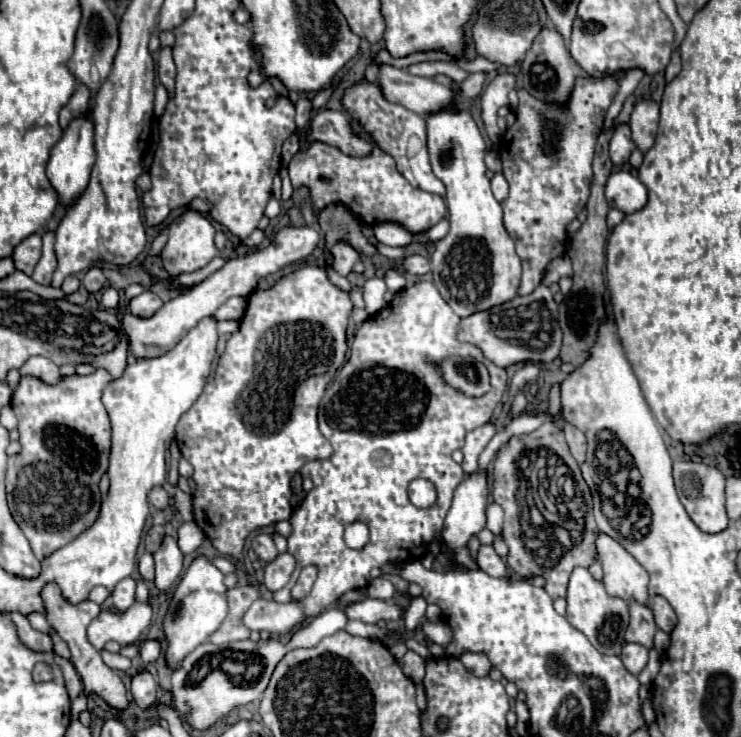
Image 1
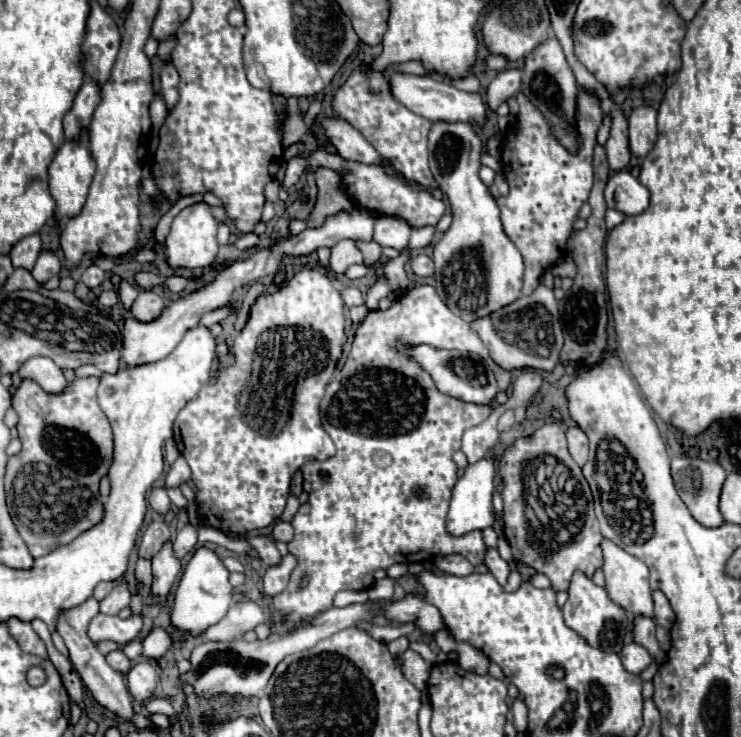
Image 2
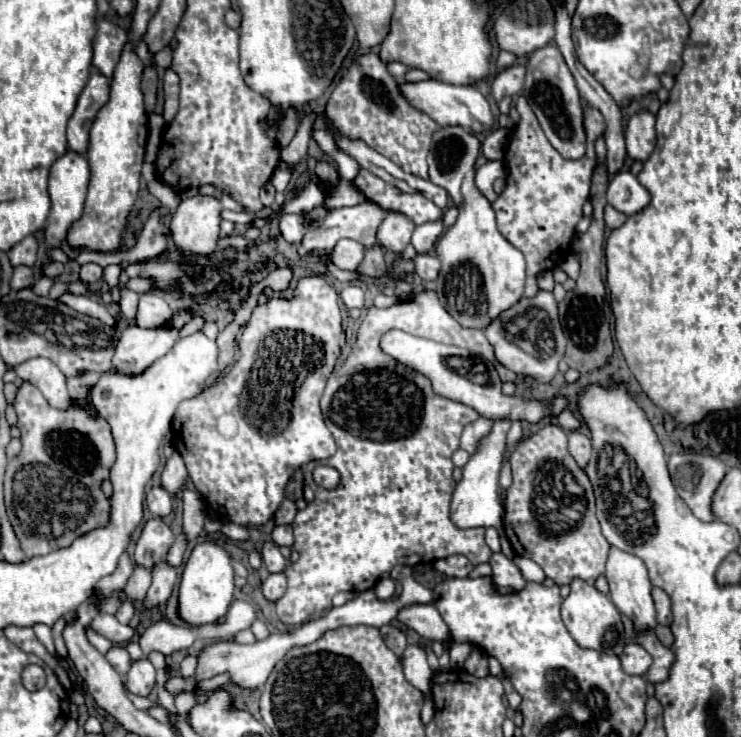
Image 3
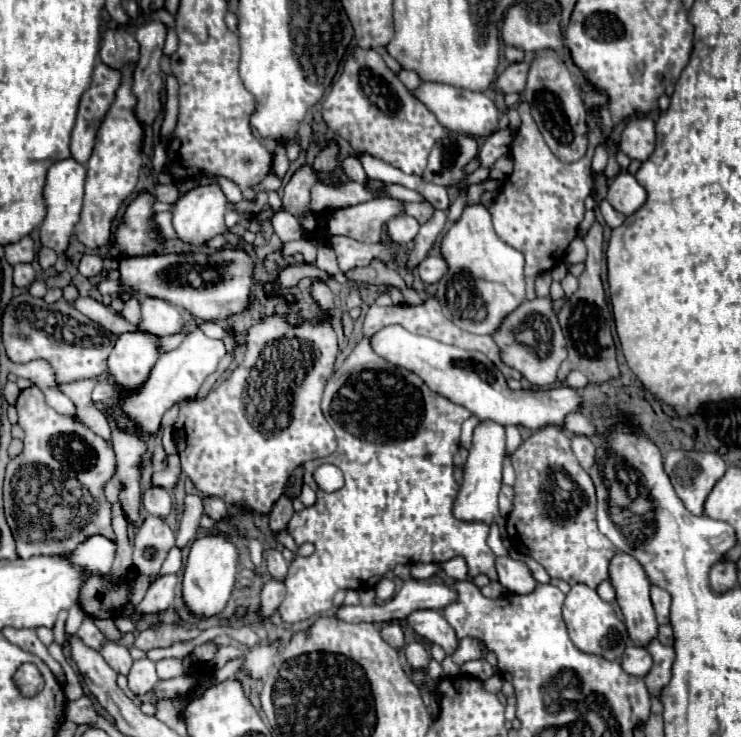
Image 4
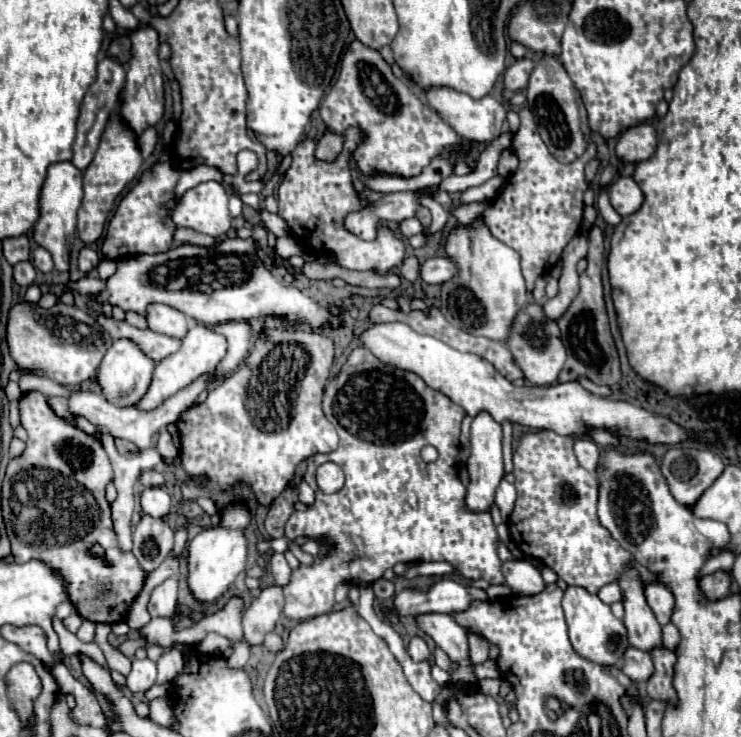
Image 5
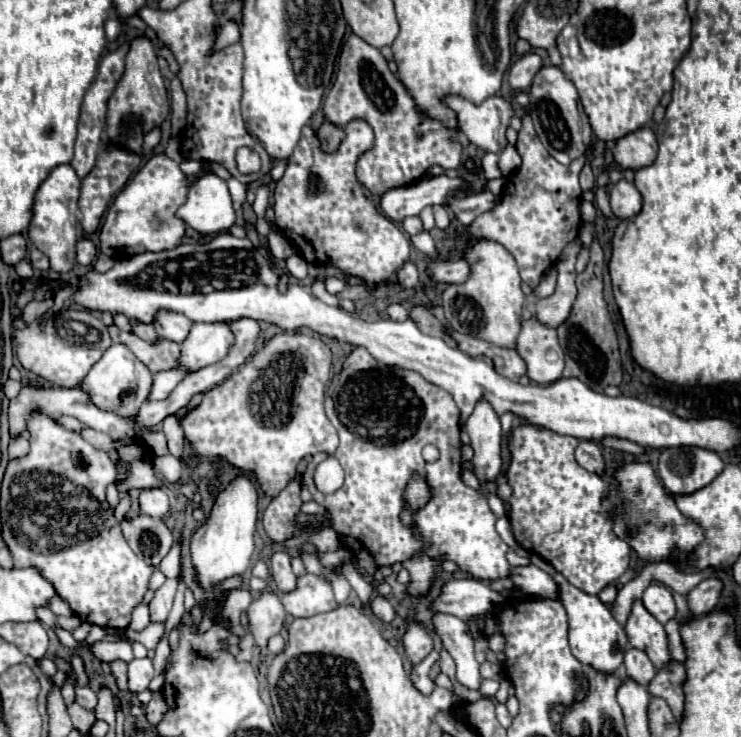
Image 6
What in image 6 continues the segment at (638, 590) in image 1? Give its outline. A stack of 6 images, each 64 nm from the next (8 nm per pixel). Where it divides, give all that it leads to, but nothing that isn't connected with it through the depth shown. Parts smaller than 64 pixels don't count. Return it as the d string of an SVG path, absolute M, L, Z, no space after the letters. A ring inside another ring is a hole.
M634 602L632 606L632 614L626 622L626 636L630 646L648 654L656 670L662 670L672 660L664 626L646 612L642 602Z

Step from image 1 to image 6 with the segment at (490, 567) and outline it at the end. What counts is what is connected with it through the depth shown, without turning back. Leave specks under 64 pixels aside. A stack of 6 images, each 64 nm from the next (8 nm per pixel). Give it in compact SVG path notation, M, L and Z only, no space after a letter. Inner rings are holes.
M534 564L522 566L522 568L512 568L510 578L514 580L514 584L518 584L518 588L522 588L530 596L560 600L558 584L554 582L554 578Z

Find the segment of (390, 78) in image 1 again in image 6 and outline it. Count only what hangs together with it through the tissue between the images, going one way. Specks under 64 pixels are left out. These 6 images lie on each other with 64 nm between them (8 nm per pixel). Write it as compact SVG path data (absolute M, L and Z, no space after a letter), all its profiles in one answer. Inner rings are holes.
M448 96L448 106L458 114L460 132L484 152L502 152L506 148L506 128L514 116L512 104L502 96L492 96L480 106Z

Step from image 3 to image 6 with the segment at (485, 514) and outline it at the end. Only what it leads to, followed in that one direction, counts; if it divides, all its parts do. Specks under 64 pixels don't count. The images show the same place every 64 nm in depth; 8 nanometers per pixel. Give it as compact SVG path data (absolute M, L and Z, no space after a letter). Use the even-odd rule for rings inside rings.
M480 400L474 406L474 412L466 420L466 432L470 436L470 444L474 448L474 470L480 482L496 480L502 468L500 446L502 446L502 428L500 418L494 408Z

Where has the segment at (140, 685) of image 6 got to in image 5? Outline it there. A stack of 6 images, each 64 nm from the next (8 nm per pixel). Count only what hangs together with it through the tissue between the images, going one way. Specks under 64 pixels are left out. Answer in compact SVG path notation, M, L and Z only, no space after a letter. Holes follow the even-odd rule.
M148 658L144 660L132 660L132 670L130 674L126 676L126 686L132 690L132 692L140 692L144 694L156 680L156 664Z

